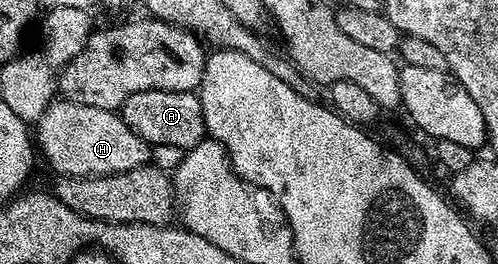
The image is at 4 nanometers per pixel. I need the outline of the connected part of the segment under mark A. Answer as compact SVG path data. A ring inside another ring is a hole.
M139 90L139 94L131 94L121 103L119 115L132 132L151 146L179 146L188 150L207 136L201 97L196 91Z

